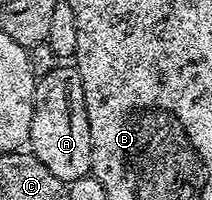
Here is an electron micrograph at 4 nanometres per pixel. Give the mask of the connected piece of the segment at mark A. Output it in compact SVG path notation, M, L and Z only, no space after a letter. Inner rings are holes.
M57 64L55 69L37 80L28 145L30 152L36 158L53 175L58 175L58 179L66 183L77 181L91 174L90 123L86 115L82 79L71 64Z

